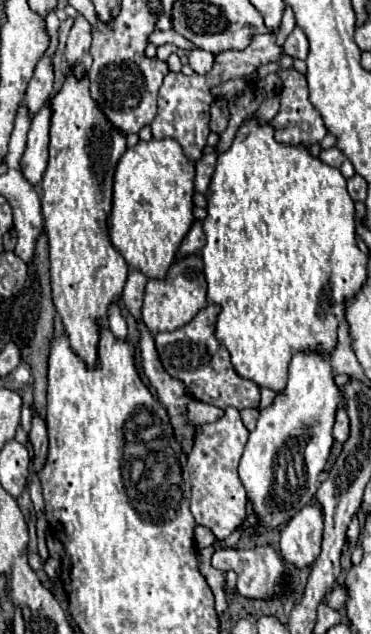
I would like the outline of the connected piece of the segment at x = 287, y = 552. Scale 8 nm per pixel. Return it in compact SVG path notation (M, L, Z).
M312 504L304 506L284 528L280 538L280 556L296 568L312 566L320 554L322 512Z

